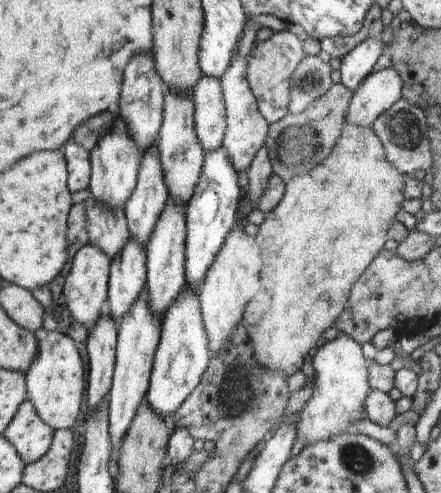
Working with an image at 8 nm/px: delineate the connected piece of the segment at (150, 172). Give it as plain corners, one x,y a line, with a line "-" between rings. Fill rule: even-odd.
155,143
148,147
142,156
139,184
123,208
130,226
131,239
136,239
144,247
150,240
154,226
168,200
164,175
159,149

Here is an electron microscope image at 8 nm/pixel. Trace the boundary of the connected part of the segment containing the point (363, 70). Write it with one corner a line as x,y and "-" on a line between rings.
379,36
368,37
341,59
341,83
354,94
358,85
372,72
386,45

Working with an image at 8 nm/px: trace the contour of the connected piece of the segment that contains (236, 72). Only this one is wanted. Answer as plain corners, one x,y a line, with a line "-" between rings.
260,15
248,18
246,32
244,32
244,48
240,48
240,56
236,56
236,64
232,64
232,72
228,72
228,76
222,76
224,100
227,103
227,136
223,147
235,169
242,172
243,176
249,170
262,146
265,146
264,140
270,134
268,122
259,108
256,108
256,100
247,81
247,56
251,53
252,44
256,40
256,32
260,28
273,28
276,32
288,30
288,26
287,21
280,20
277,16

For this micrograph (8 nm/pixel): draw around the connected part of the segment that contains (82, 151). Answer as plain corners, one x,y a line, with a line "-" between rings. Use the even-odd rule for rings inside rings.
76,143
67,144
64,152
69,172
69,178
67,180
68,188
72,192
86,190
92,170
90,153
82,145
78,146

